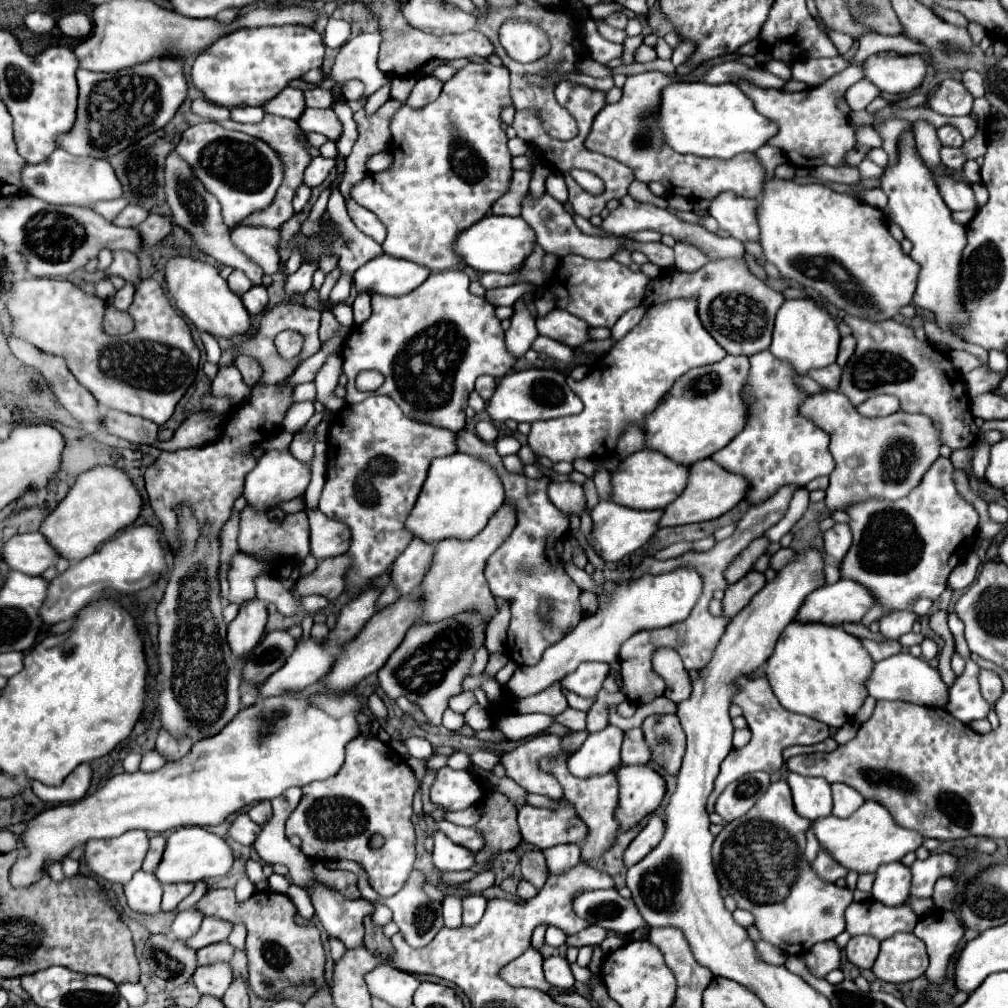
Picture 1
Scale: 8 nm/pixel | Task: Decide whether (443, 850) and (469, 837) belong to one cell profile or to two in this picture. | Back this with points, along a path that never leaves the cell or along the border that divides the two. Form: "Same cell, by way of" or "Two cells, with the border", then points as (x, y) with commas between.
Two cells, with the border (433, 830), (444, 832), (446, 836), (450, 837), (450, 840), (453, 840), (456, 844), (461, 844), (463, 847), (469, 848), (469, 851), (475, 853)

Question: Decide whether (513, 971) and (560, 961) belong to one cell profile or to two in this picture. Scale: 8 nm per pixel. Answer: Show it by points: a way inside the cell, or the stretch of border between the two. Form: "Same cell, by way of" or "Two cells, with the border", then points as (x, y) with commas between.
Two cells, with the border (543, 959), (544, 976), (546, 977), (546, 980), (550, 982), (550, 984), (553, 984), (553, 987), (569, 988), (574, 986)

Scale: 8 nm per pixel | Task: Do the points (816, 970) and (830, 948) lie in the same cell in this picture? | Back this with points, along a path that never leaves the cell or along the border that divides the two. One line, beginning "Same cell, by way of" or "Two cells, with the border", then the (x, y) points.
Same cell, by way of (829, 962)

